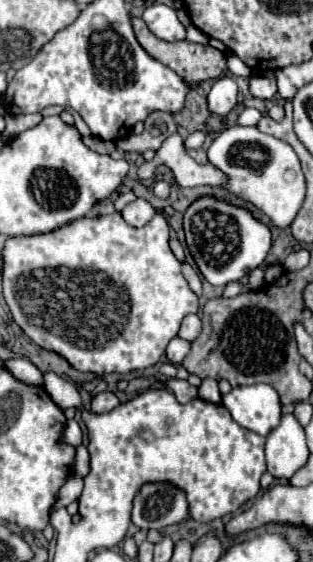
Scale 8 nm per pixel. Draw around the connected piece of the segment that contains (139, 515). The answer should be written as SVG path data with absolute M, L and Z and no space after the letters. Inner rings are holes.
M145 483L133 501L131 521L139 529L165 529L189 517L185 493L173 483Z

